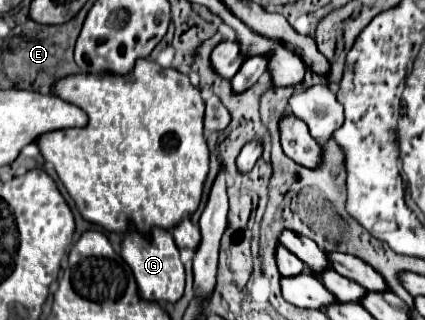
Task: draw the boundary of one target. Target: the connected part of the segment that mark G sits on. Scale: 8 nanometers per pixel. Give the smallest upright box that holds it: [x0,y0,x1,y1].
[121,229,185,303]

